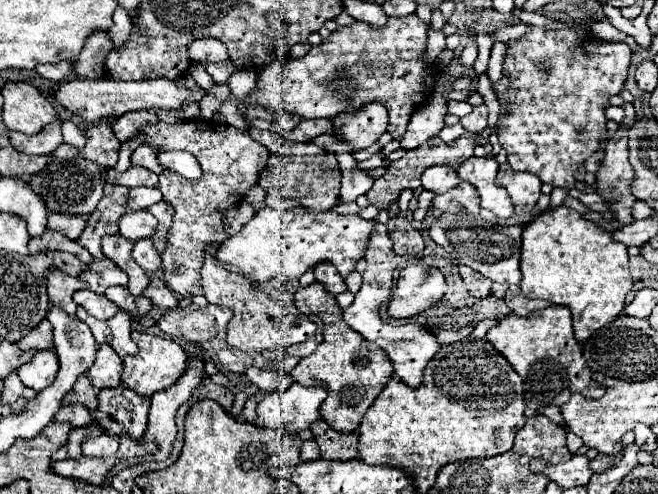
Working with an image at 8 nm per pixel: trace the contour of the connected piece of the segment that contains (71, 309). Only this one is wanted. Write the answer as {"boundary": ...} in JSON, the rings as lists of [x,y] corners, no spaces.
{"boundary":[[[51,270],[49,278],[47,278],[47,294],[49,294],[49,302],[53,306],[59,306],[61,310],[65,310],[67,314],[75,314],[77,304],[73,302],[73,292],[87,288],[87,282],[83,282],[81,278],[73,278],[63,274],[61,270]]]}

